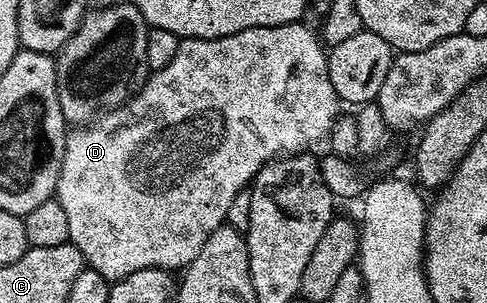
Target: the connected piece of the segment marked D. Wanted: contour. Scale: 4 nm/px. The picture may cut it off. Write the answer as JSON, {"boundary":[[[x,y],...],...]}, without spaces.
{"boundary":[[[299,20],[280,24],[279,26],[261,26],[248,28],[244,32],[236,32],[232,36],[219,38],[184,38],[178,43],[178,51],[168,68],[153,71],[147,77],[141,90],[126,103],[103,113],[89,124],[79,125],[66,135],[66,151],[60,168],[60,180],[56,197],[68,215],[69,242],[80,248],[85,265],[91,270],[100,272],[109,282],[119,282],[132,272],[140,272],[144,268],[160,268],[171,272],[181,271],[204,248],[204,240],[216,232],[216,228],[224,225],[228,216],[228,208],[232,200],[236,200],[236,192],[247,189],[255,176],[268,163],[279,156],[289,156],[309,151],[318,141],[329,139],[332,124],[340,117],[340,103],[336,96],[336,88],[332,88],[332,80],[328,80],[327,51],[314,34]]]}

